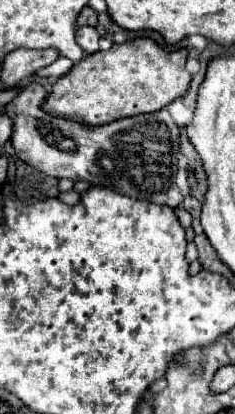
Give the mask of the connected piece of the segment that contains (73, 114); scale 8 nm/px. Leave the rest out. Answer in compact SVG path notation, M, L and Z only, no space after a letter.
M150 37L112 45L108 51L96 51L56 81L44 103L44 111L86 125L106 125L122 117L160 111L190 87L192 77L184 67L186 57L186 49L166 51Z

